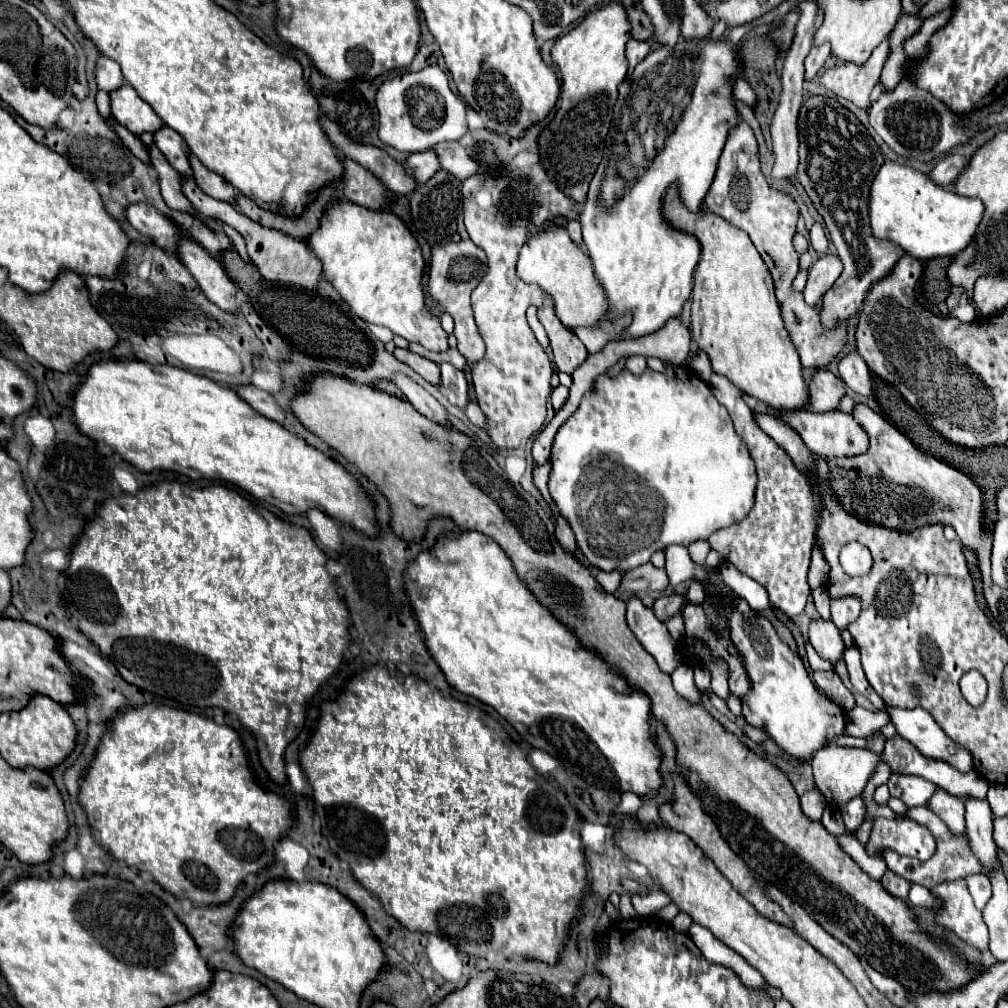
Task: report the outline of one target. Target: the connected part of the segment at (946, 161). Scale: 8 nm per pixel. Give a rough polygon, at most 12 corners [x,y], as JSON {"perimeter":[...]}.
{"perimeter":[[962,155],[944,157],[930,173],[932,181],[952,187],[966,167]]}

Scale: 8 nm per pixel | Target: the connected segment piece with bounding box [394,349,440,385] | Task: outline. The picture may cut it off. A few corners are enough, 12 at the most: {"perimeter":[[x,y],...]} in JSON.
{"perimeter":[[396,349],[406,363],[428,383],[440,385],[440,367],[408,349]]}

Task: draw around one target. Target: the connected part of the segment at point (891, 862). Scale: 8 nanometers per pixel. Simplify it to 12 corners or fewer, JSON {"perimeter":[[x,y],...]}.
{"perimeter":[[934,811],[904,815],[928,827],[936,853],[926,863],[886,851],[892,873],[932,889],[982,873],[966,835],[954,835]]}

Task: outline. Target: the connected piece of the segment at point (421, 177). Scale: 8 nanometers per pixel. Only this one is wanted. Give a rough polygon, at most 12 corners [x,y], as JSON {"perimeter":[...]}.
{"perimeter":[[428,149],[412,153],[406,171],[422,185],[438,169],[438,155]]}

